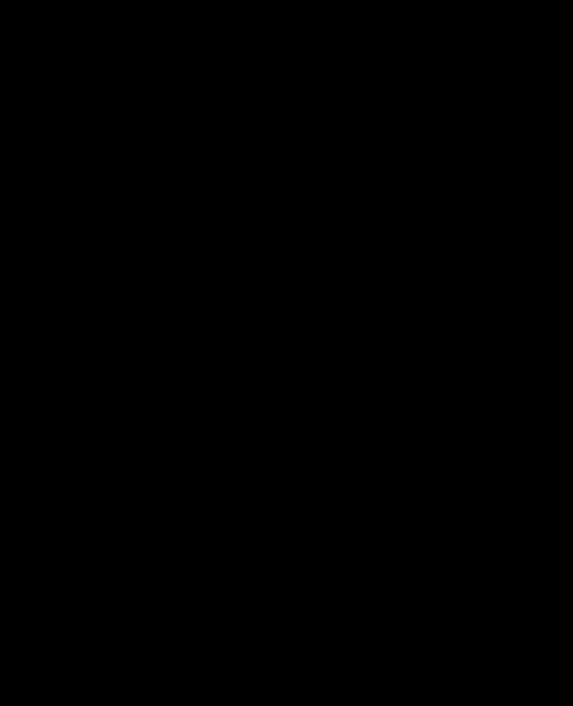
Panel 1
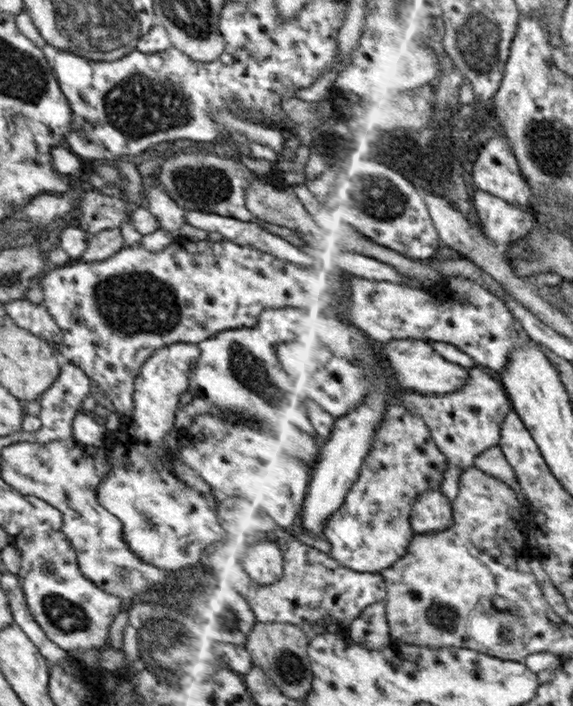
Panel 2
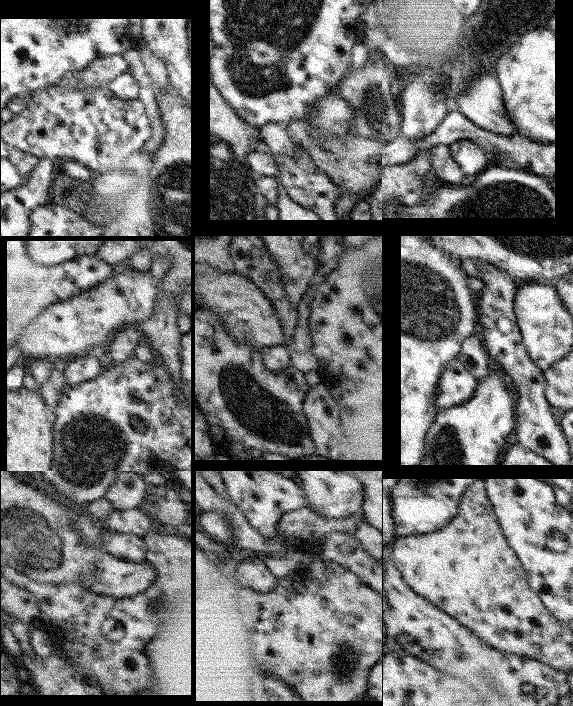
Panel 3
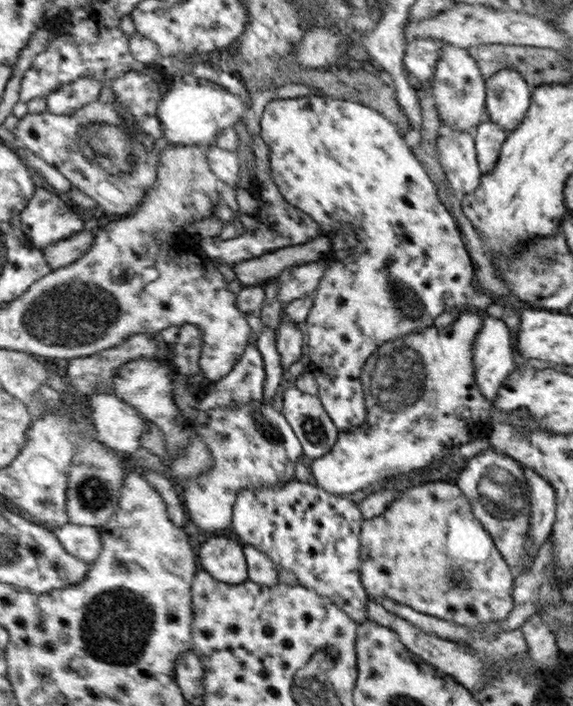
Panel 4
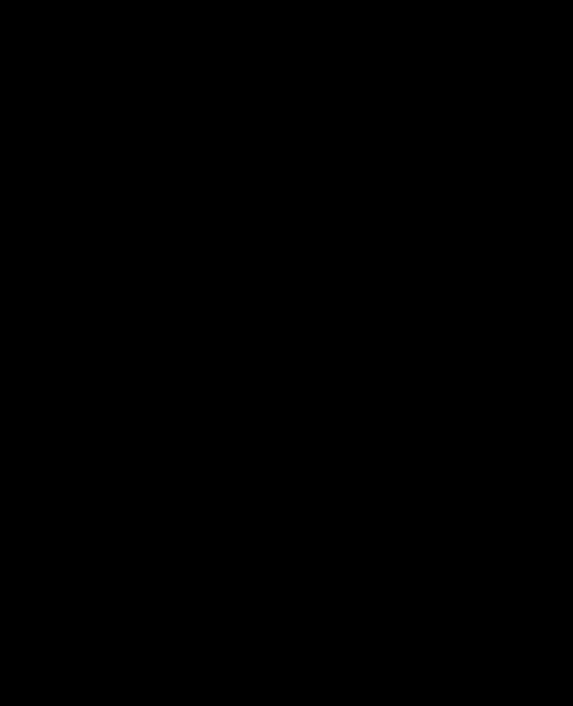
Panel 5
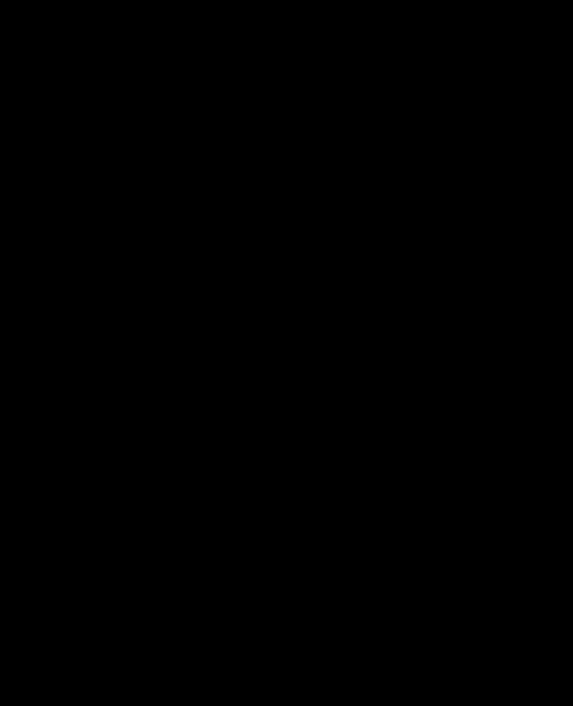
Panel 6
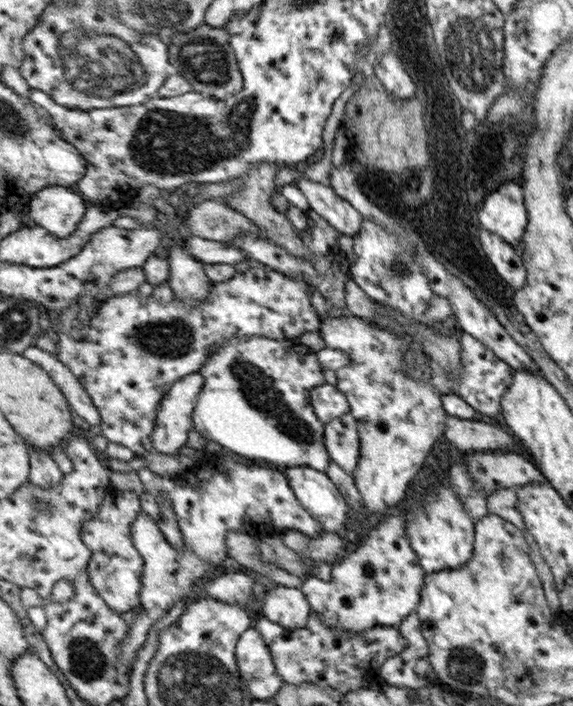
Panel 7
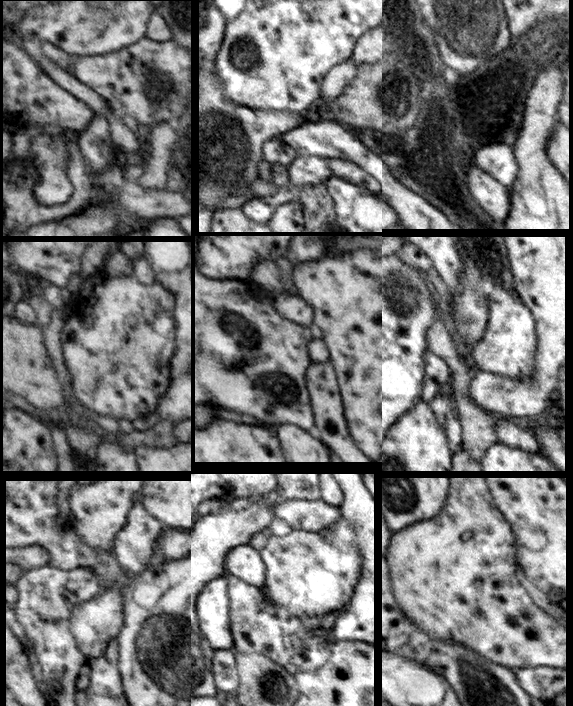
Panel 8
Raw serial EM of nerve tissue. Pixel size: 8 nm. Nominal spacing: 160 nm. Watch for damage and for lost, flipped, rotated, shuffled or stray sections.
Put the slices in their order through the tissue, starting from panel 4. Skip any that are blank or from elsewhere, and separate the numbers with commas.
4, 3, 8, 7, 2

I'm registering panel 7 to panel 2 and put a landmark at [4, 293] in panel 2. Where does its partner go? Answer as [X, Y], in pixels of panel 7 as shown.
[13, 333]

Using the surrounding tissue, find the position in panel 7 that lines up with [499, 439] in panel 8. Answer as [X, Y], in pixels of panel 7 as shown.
[527, 484]

